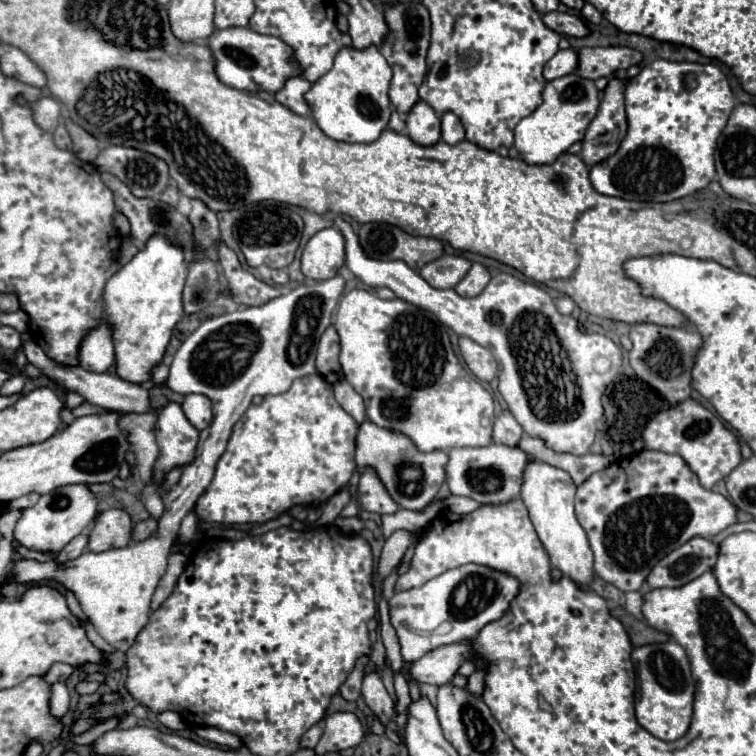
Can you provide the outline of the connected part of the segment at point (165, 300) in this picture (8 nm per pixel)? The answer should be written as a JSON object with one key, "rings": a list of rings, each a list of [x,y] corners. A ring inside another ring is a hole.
{"rings":[[[152,236],[144,248],[106,282],[104,312],[106,324],[112,330],[116,354],[114,368],[122,380],[134,384],[152,380],[152,372],[162,362],[172,332],[184,314],[182,290],[186,274],[188,266],[184,262],[184,252],[166,238]]]}

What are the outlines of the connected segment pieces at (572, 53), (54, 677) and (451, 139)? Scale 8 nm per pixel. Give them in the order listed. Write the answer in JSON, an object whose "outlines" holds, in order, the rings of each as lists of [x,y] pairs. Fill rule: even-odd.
{"outlines":[[[[568,48],[568,50],[558,50],[556,56],[548,60],[542,74],[544,74],[546,82],[552,82],[554,78],[560,78],[560,76],[574,72],[574,68],[576,68],[576,50]]],[[[56,664],[56,666],[52,666],[52,670],[48,670],[48,674],[44,676],[44,680],[46,680],[48,684],[66,682],[72,672],[74,672],[74,668],[72,668],[70,664]]],[[[452,112],[442,116],[442,140],[448,144],[466,140],[466,130],[464,130],[462,122],[456,118],[456,114],[452,114]]]]}

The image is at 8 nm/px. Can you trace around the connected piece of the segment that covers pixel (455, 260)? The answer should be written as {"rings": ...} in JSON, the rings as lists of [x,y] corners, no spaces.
{"rings":[[[444,254],[436,262],[428,262],[428,266],[420,270],[420,276],[434,288],[454,288],[468,270],[470,262],[466,258]]]}

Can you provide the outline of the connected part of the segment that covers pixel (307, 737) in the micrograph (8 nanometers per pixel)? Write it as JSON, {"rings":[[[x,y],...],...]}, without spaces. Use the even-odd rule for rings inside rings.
{"rings":[[[312,726],[306,734],[304,734],[304,738],[302,738],[302,746],[304,748],[314,748],[316,744],[318,744],[318,740],[320,740],[320,734],[322,734],[322,728],[320,726]]]}

